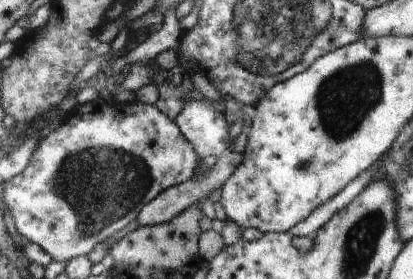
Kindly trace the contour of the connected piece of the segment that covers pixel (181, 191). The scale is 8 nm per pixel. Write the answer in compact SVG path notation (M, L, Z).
M227 149L220 157L218 157L218 162L216 162L211 169L203 174L198 173L192 179L160 192L159 196L156 196L151 202L148 202L148 205L143 208L138 220L136 220L137 225L139 227L146 227L149 225L168 223L184 212L185 209L188 209L193 205L198 206L202 201L211 197L213 192L220 190L244 160L244 152L230 152L230 150Z

